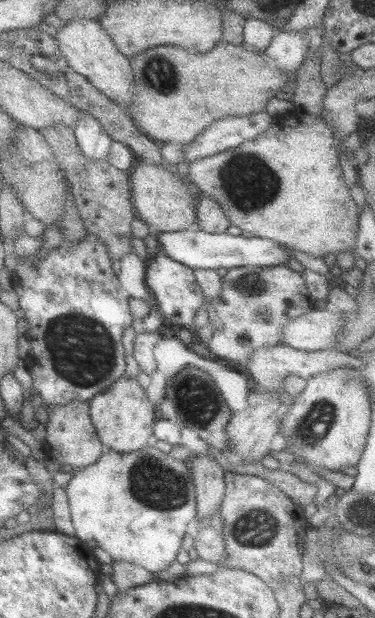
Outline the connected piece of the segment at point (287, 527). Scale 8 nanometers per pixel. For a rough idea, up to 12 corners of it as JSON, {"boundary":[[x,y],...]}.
{"boundary":[[225,473],[227,558],[274,590],[300,577],[306,507],[273,482]]}

